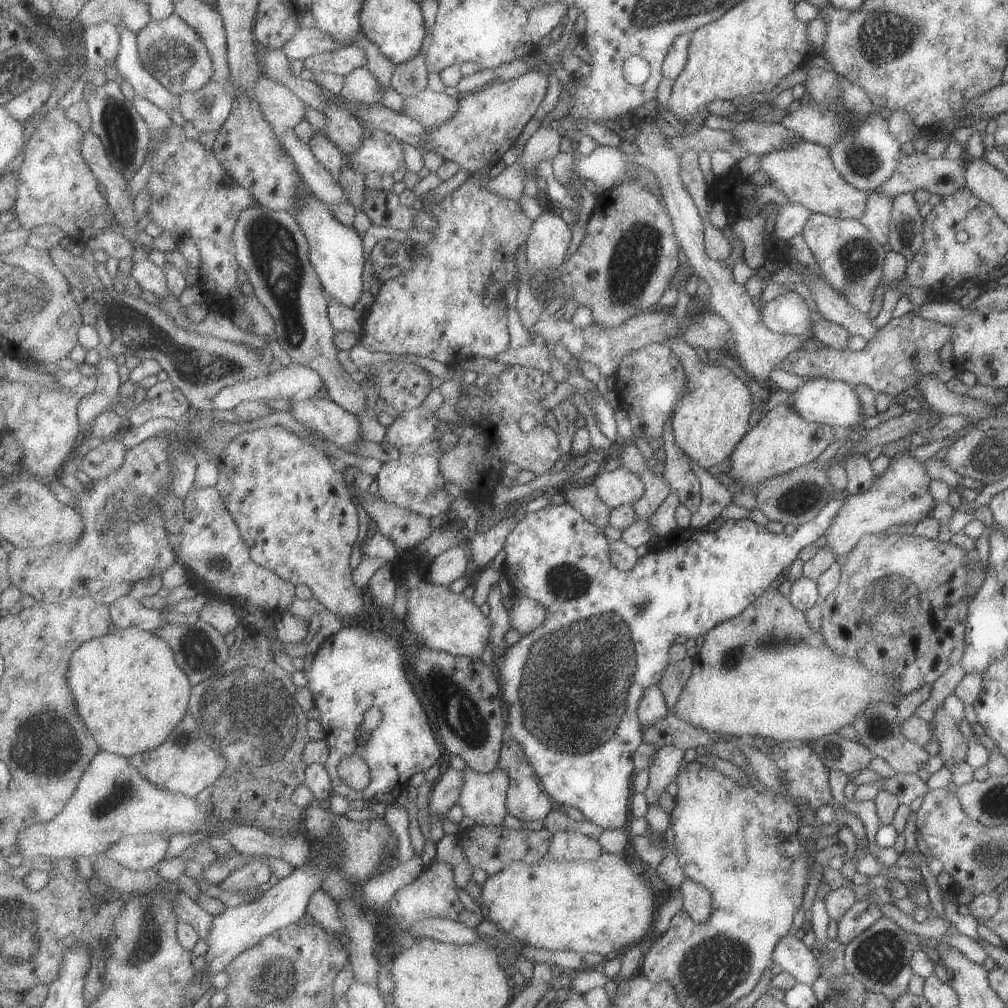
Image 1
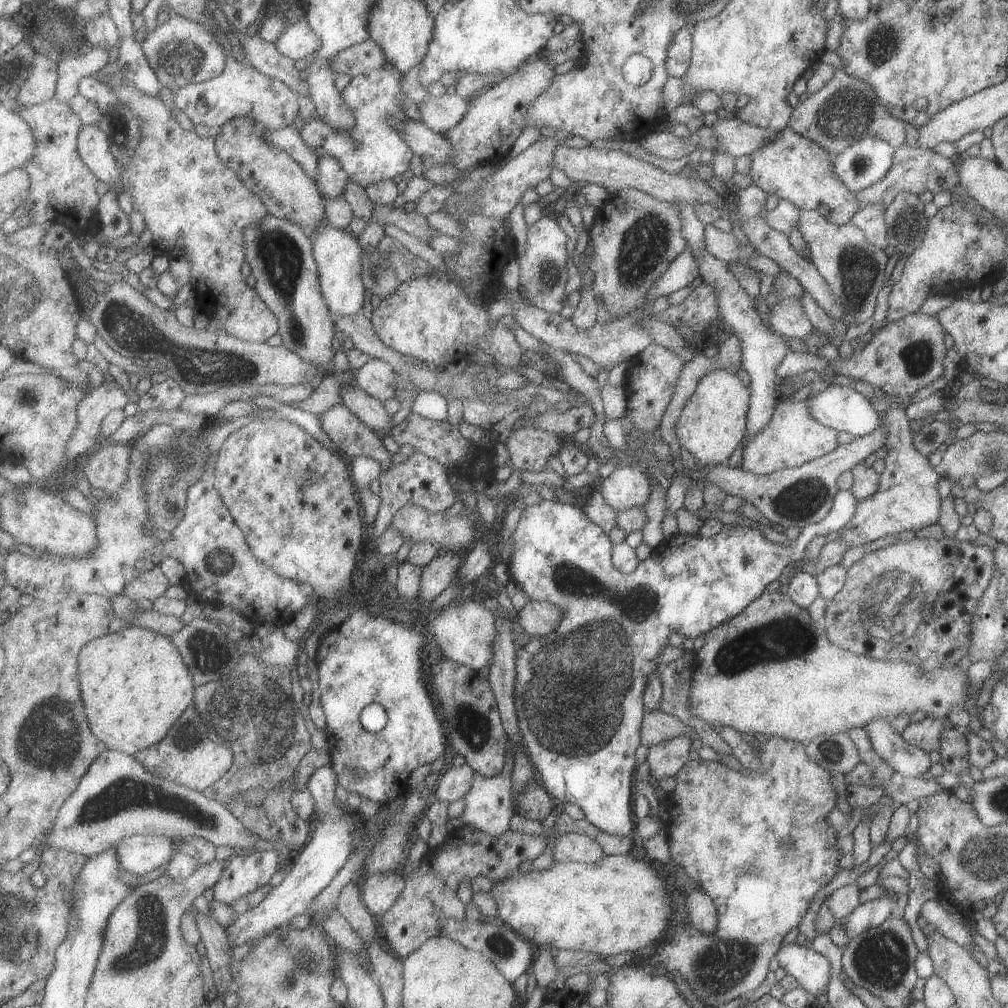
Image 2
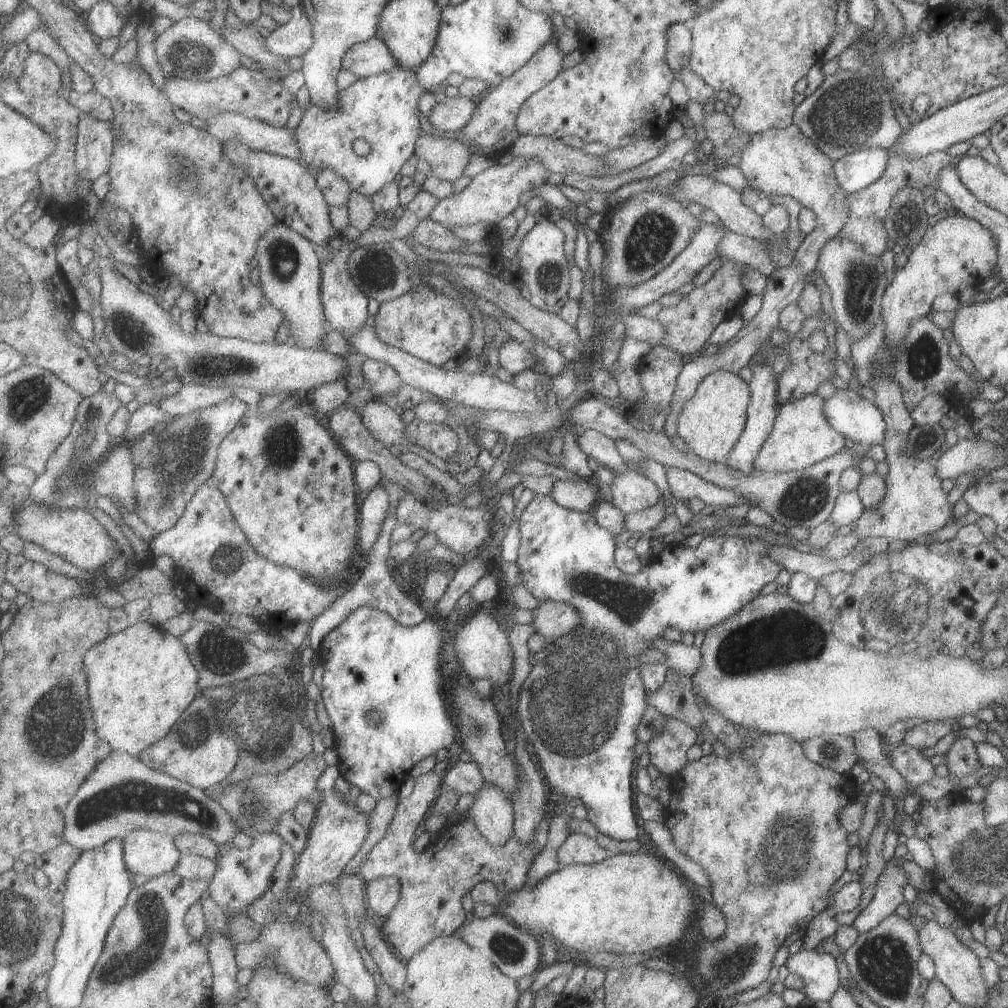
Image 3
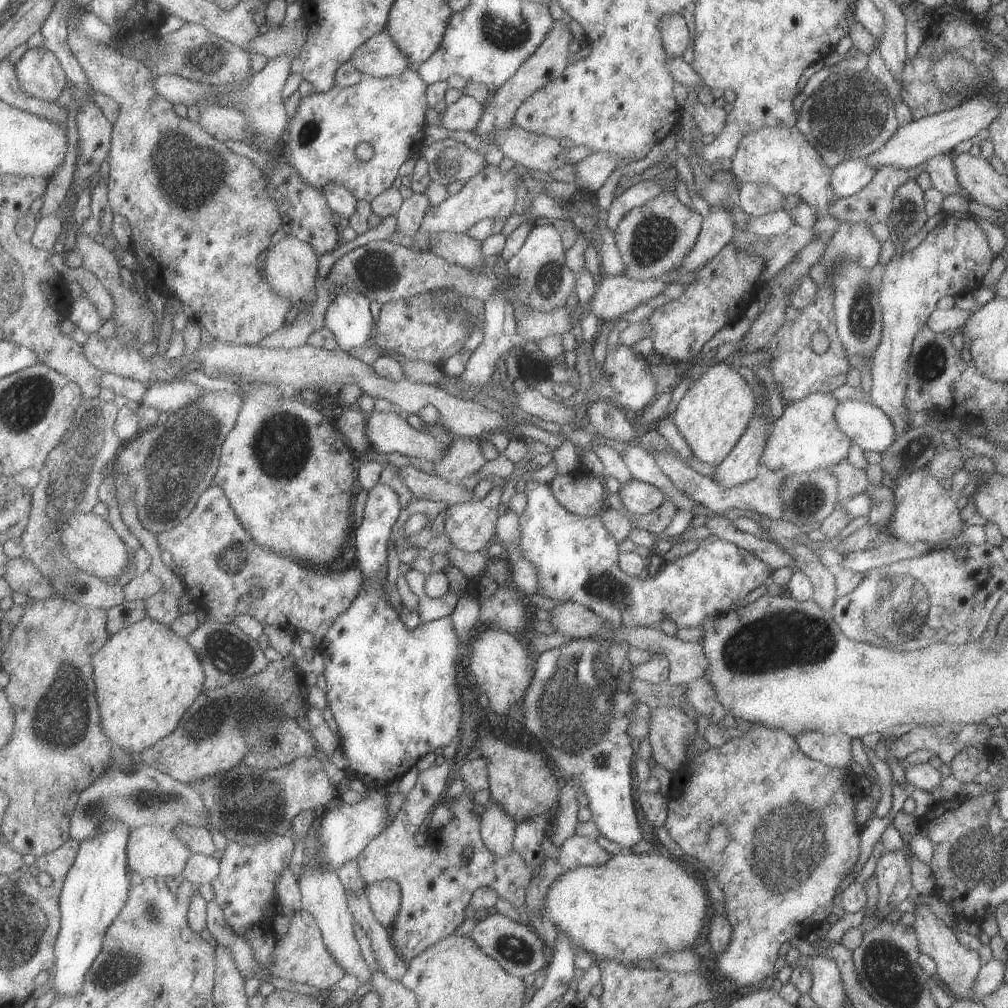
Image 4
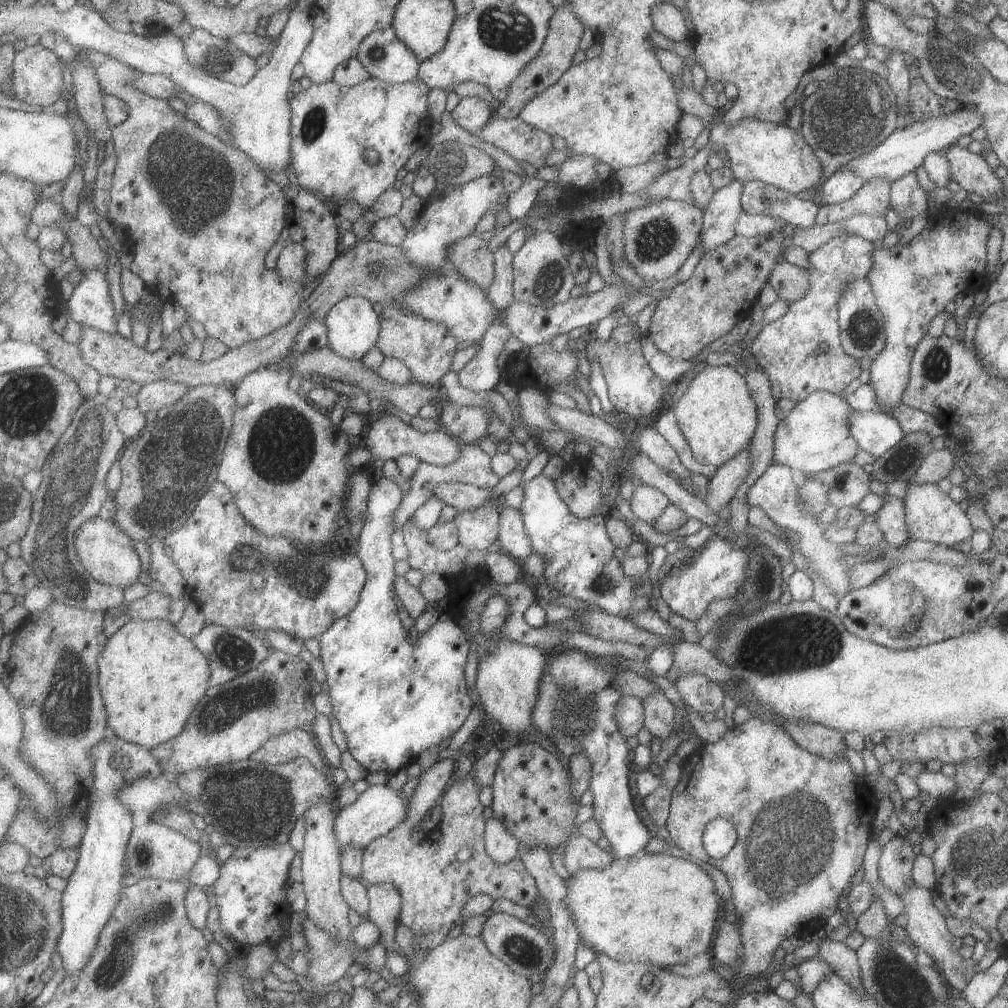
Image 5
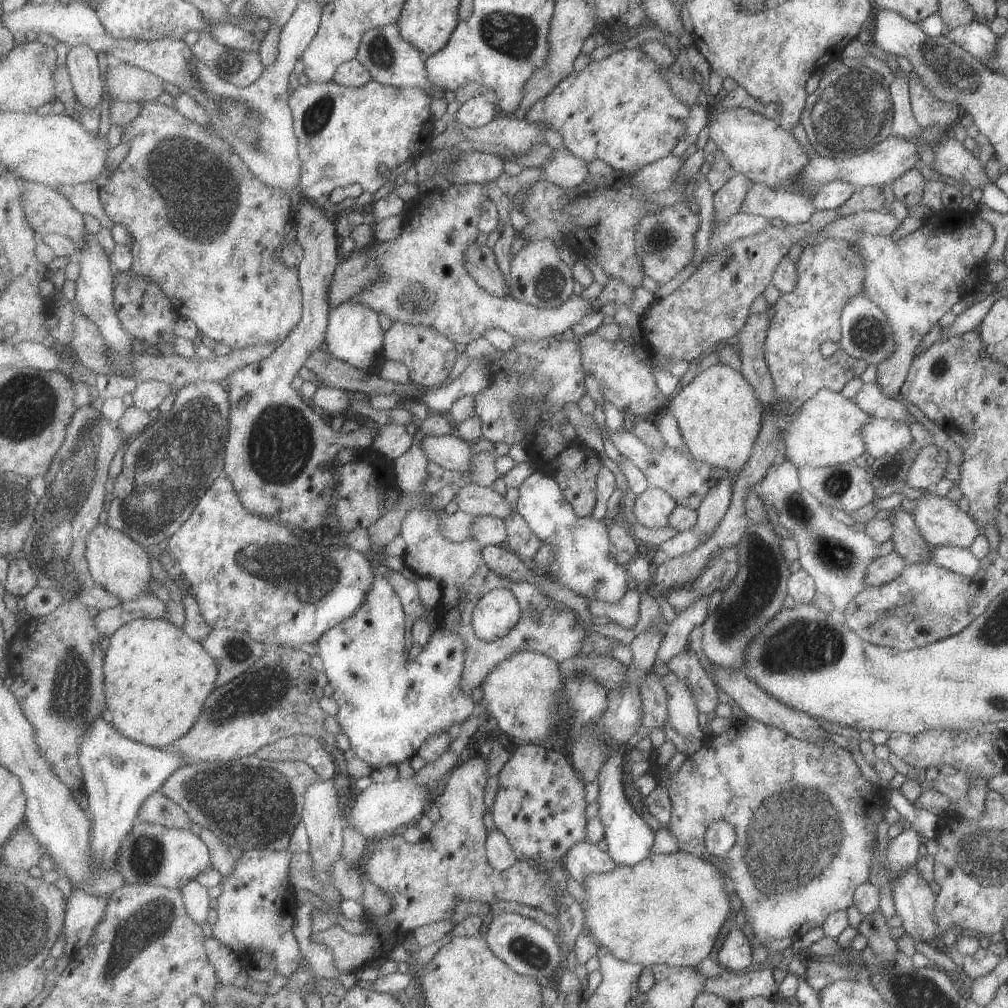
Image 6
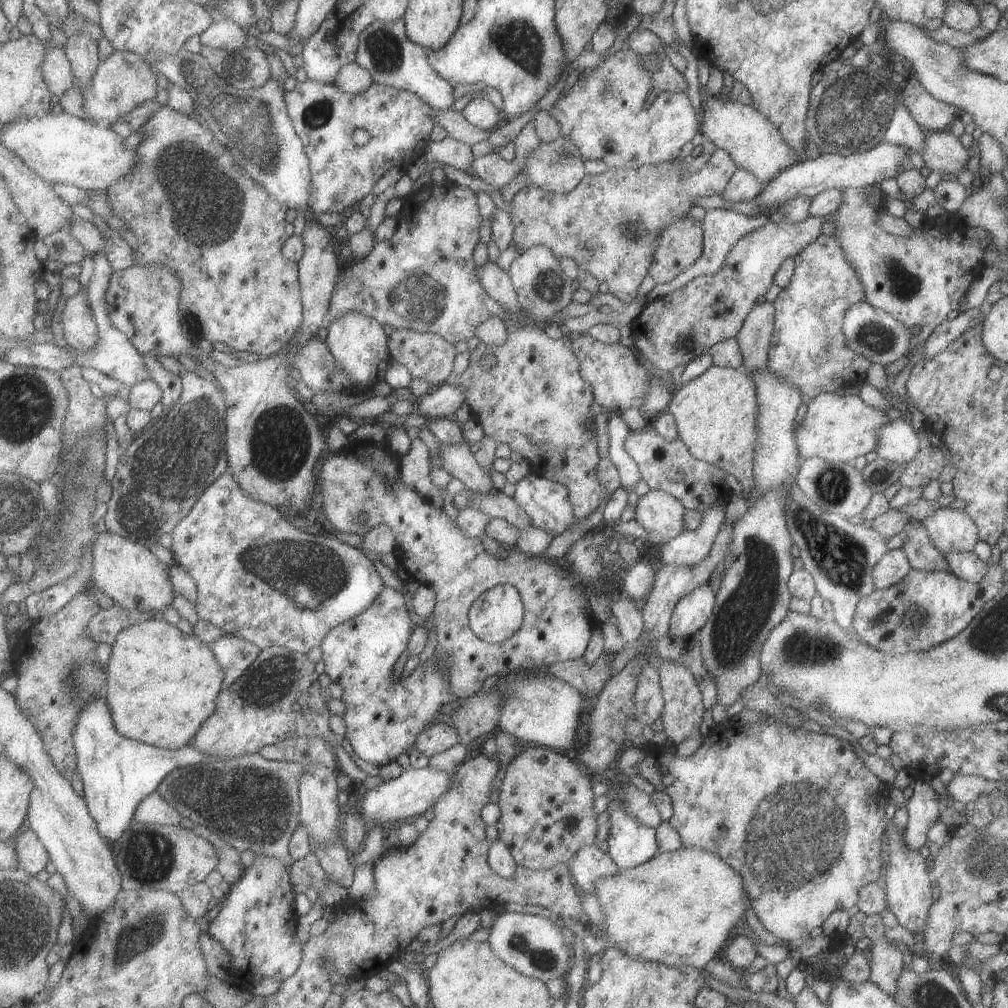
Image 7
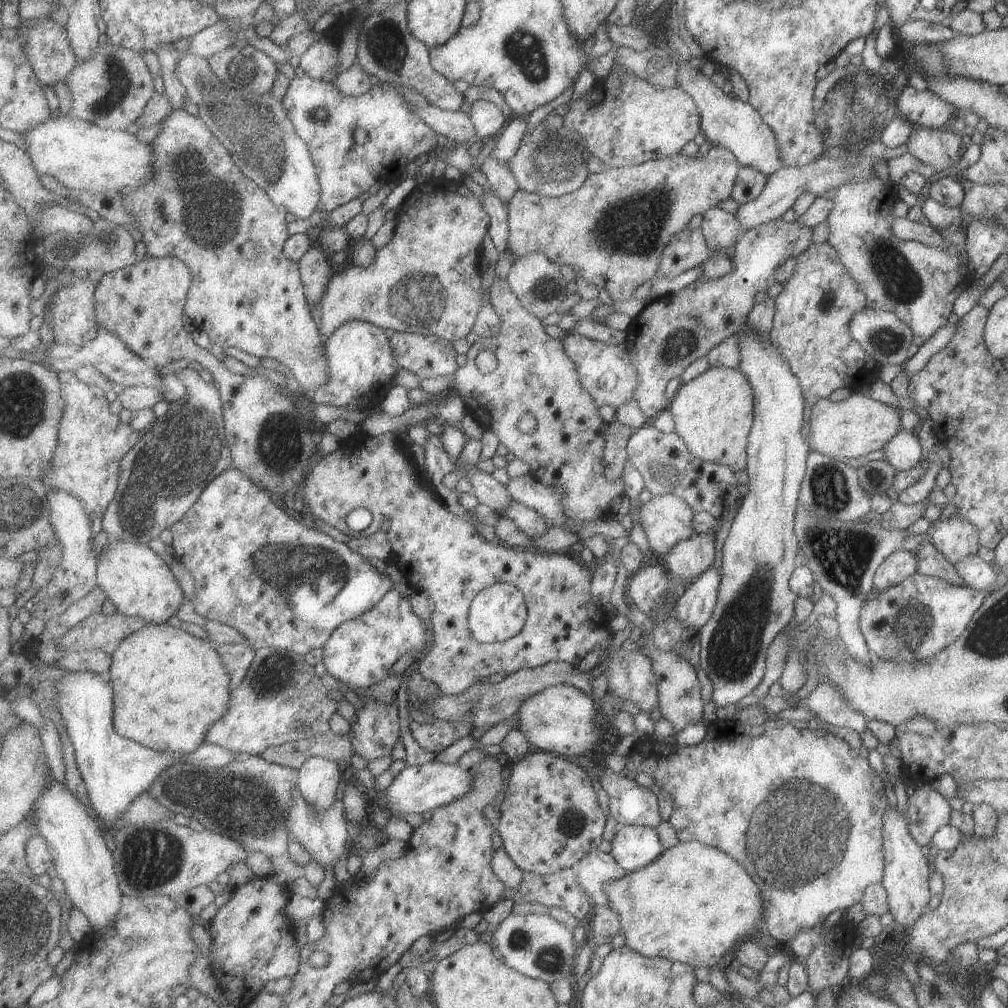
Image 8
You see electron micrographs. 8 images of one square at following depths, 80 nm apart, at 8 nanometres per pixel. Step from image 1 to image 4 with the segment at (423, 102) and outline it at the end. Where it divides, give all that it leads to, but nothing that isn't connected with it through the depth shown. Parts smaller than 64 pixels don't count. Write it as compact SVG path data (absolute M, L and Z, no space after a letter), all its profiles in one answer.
M462 95L448 105L444 113L439 114L443 130L467 130L474 132L482 121L484 106L474 96Z

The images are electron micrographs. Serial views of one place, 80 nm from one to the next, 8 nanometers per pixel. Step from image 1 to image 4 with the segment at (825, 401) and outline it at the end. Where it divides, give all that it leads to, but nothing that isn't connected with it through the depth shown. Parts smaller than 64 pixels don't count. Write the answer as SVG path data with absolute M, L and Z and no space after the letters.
M838 401L834 408L834 420L841 433L863 452L882 453L895 440L891 422L869 401Z

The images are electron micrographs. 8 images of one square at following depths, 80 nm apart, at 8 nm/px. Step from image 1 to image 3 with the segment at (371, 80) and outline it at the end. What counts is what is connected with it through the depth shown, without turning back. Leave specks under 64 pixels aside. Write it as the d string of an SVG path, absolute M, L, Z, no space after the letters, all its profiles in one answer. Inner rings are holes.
M399 65L379 76L359 77L353 86L340 90L337 109L325 110L311 102L307 110L301 109L300 121L294 128L297 142L301 146L299 160L314 174L321 174L325 168L335 170L335 174L341 174L349 182L352 190L357 190L371 199L383 186L393 183L401 168L416 154L416 144L419 136L423 134L419 122L421 112L417 104L425 92L427 90L421 86L416 70L406 70ZM357 139L362 139L370 145L371 150L367 156L357 156L357 152L353 150L353 142Z

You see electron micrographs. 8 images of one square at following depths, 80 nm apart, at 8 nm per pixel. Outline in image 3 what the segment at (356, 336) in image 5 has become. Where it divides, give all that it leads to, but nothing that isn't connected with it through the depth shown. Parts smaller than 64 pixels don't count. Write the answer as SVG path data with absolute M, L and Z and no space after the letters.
M338 234L325 246L318 248L322 267L322 294L324 303L324 312L327 322L333 331L341 332L347 340L355 338L355 332L361 332L365 326L365 321L369 318L369 296L367 296L360 286L357 286L356 280L353 280L349 260L353 252L357 250L357 244L354 241L347 240L341 234Z

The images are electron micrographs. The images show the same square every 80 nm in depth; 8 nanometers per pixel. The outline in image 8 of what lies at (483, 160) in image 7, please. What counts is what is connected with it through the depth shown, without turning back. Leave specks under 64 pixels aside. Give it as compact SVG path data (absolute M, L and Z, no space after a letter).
M489 155L481 164L480 170L487 176L488 184L505 202L510 203L521 189L509 164Z

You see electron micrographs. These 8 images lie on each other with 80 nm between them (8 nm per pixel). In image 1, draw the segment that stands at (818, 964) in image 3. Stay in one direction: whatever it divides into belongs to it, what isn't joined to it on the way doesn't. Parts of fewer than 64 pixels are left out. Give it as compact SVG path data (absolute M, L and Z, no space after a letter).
M787 933L777 941L771 960L773 964L779 964L782 970L788 972L797 983L811 986L819 977L819 967L810 949L801 939Z

